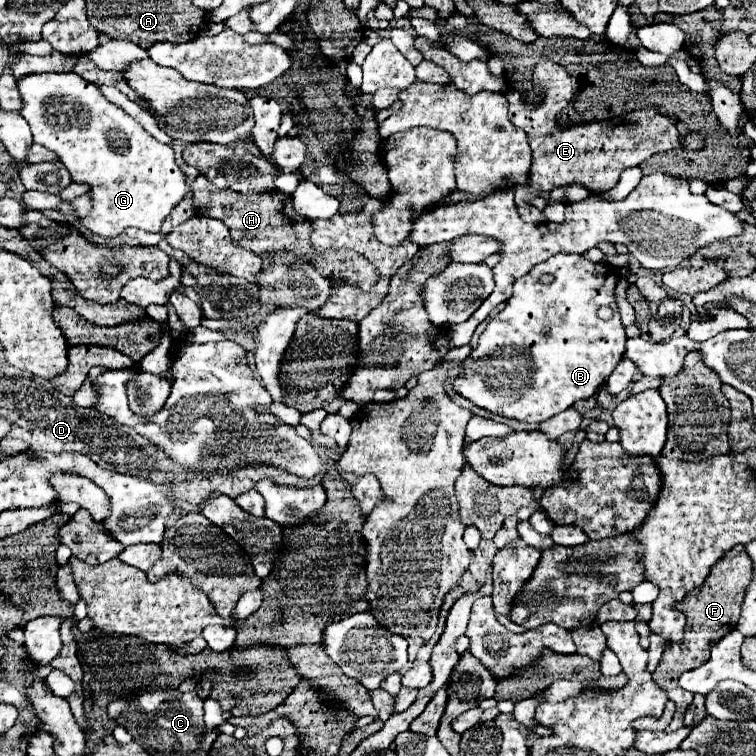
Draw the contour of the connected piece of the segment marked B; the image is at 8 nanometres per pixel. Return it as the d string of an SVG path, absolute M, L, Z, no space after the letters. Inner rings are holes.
M555 255L535 265L515 283L507 307L489 321L479 337L479 345L467 357L479 359L479 355L487 355L487 351L495 351L495 347L523 347L523 351L535 359L535 387L531 387L531 391L503 391L503 395L491 395L491 391L483 387L483 379L479 379L479 383L471 379L467 391L463 391L463 387L453 387L453 391L491 415L523 423L547 421L575 401L593 397L625 355L627 337L613 295L617 281L619 271L615 267L591 263L583 255ZM543 275L551 275L553 283L545 285L541 281ZM603 305L613 309L609 321L597 315L597 309Z

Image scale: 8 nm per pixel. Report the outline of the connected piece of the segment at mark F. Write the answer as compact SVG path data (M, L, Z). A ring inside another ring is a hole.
M737 545L721 561L717 561L711 567L711 573L707 575L705 583L699 589L691 591L681 603L675 605L687 617L685 635L683 635L681 641L675 641L675 643L667 643L665 645L661 663L655 669L653 679L655 679L655 683L663 691L667 691L669 699L675 703L676 715L681 717L685 715L685 711L691 705L694 695L682 689L677 683L671 683L671 681L673 679L679 679L681 673L703 665L709 659L711 647L723 635L727 635L731 629L735 629L737 619L741 615L741 603L743 603L743 597L745 597L745 591L747 591L751 579L753 579L753 561L749 559L745 547L743 545Z

